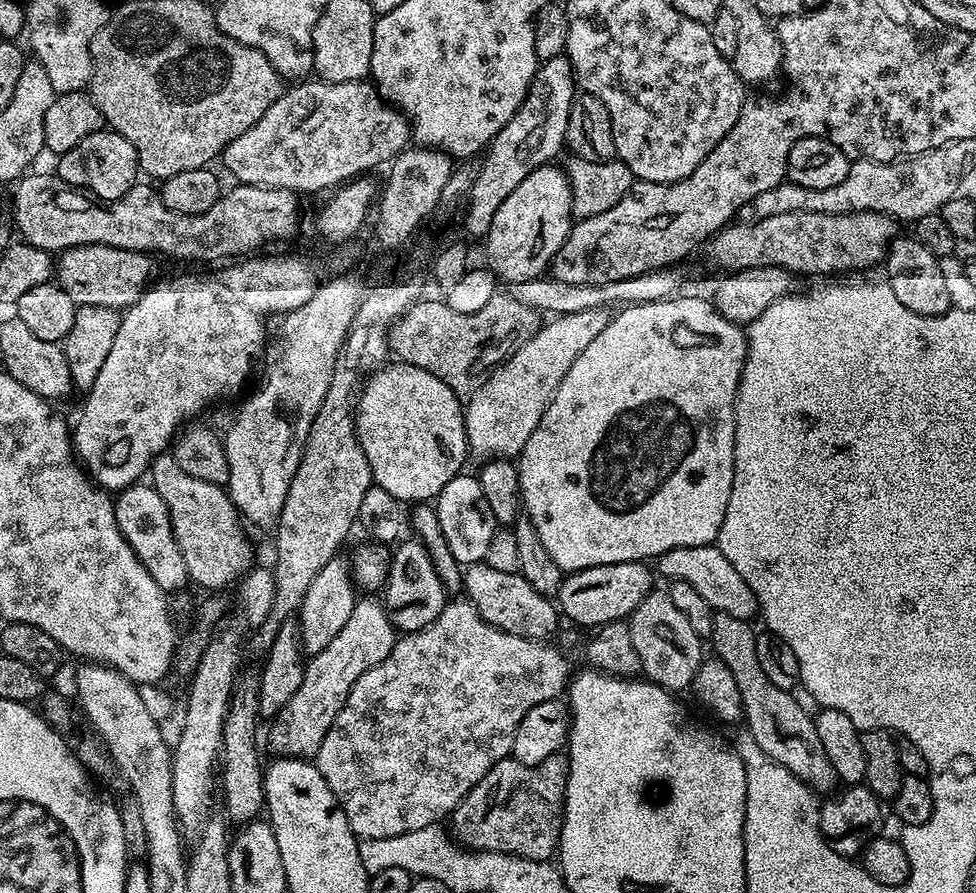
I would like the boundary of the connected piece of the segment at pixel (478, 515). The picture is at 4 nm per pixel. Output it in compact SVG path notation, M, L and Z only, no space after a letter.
M467 474L450 478L450 482L442 486L434 507L438 514L438 524L442 526L442 534L446 538L446 546L450 546L450 554L454 554L456 561L462 566L483 562L486 550L490 547L490 538L494 538L498 525L479 479Z

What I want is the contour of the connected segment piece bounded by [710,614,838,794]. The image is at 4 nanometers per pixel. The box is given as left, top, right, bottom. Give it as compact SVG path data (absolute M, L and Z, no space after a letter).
M720 614L713 619L710 637L710 643L716 647L715 655L730 670L730 674L734 674L734 682L740 691L742 720L748 723L745 724L746 730L766 755L786 766L786 770L793 772L803 784L820 794L831 793L838 781L834 766L830 766L830 758L826 758L826 750L822 750L816 721L809 709L798 706L795 695L789 689L774 686L774 682L766 678L762 665L758 663L757 629L752 626L742 618Z

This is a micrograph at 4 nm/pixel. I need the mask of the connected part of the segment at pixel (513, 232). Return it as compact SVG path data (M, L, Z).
M546 163L527 174L493 216L493 224L486 235L488 256L492 259L491 267L503 279L505 276L505 281L543 277L551 269L572 232L572 181L563 167L555 166L555 163Z

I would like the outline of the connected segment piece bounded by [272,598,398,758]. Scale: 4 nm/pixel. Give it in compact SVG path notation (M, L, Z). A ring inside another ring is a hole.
M357 599L350 622L346 622L346 626L334 634L332 641L307 661L302 686L294 690L294 698L290 698L280 715L275 717L272 744L280 751L277 753L284 758L315 757L316 751L322 746L322 738L326 738L354 682L358 682L366 670L385 660L397 639L398 629L388 617L384 604L379 599Z

